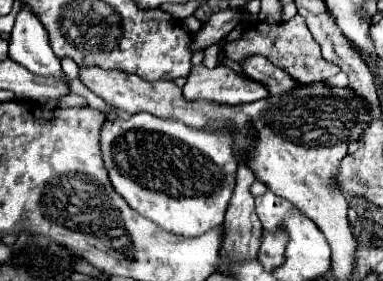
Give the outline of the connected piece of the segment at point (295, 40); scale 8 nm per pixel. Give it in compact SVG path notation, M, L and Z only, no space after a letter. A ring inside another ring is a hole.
M293 16L289 22L279 22L279 24L267 24L267 22L257 22L253 26L249 26L241 38L227 42L225 44L225 56L241 62L251 54L261 54L267 60L271 60L275 66L279 66L281 70L285 70L295 82L313 82L313 80L329 80L331 76L335 76L339 72L339 66L327 62L321 56L321 48L317 44L317 40L311 36L303 16Z

